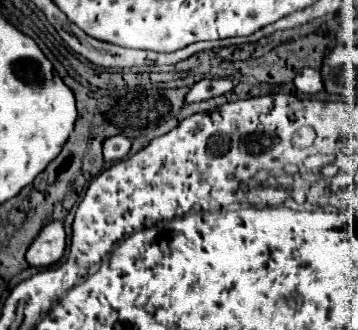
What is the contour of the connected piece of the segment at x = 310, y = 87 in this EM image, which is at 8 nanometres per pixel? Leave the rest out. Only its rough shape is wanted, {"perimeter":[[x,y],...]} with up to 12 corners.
{"perimeter":[[300,69],[294,77],[298,91],[322,91],[318,69]]}

